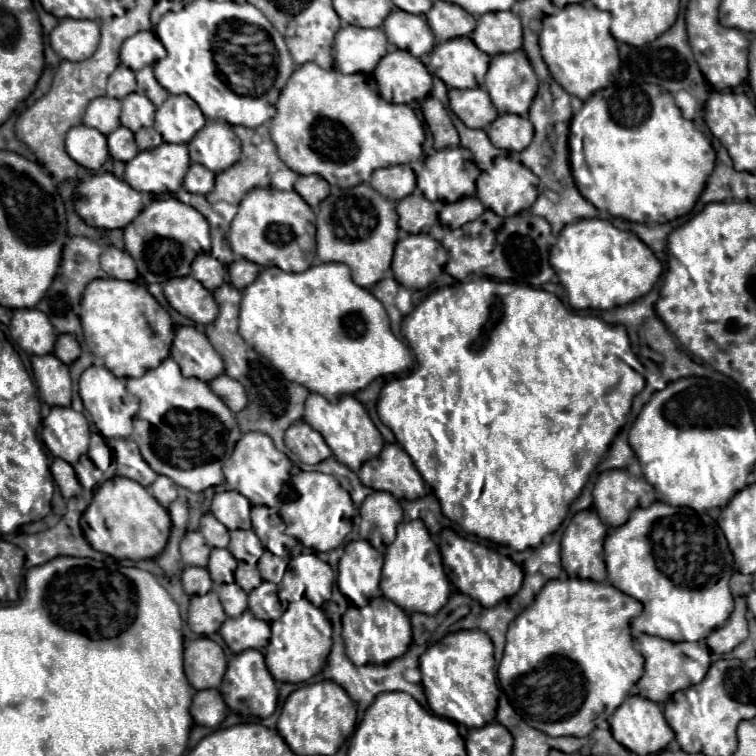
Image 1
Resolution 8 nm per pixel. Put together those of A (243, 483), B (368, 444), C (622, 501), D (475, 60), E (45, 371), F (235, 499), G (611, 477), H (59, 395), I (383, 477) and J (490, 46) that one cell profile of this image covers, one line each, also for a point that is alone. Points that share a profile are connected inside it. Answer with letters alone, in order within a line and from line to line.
A
B
C G
D
E H
F
I
J

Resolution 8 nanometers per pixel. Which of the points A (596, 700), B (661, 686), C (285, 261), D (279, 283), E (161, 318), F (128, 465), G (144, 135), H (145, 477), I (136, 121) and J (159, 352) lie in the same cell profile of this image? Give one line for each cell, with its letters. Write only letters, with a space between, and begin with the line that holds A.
A
B
C
D
E J
F H
G
I

